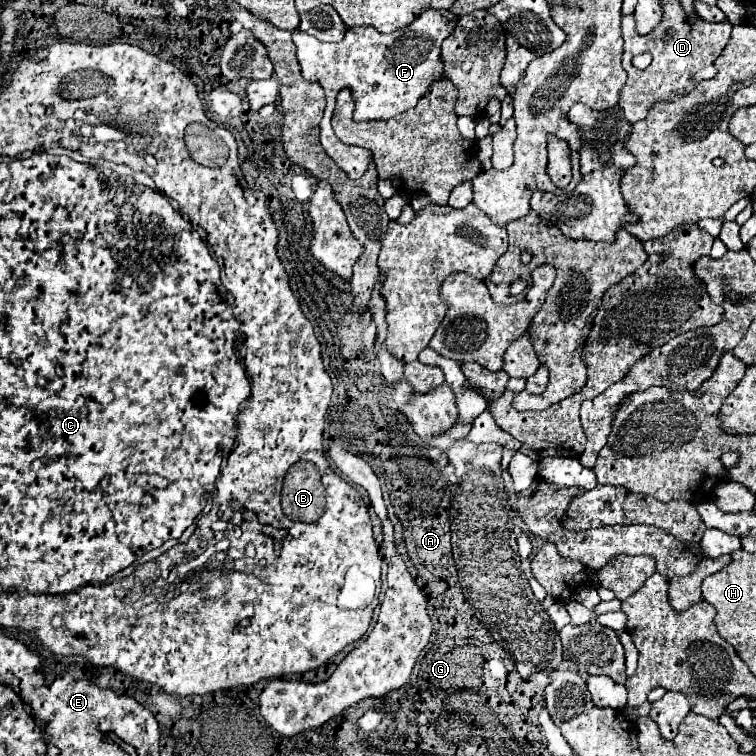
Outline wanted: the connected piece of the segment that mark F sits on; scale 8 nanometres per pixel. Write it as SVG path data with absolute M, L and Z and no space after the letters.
M429 9L423 11L409 27L395 33L381 33L375 27L351 27L339 43L323 43L303 31L293 33L303 77L321 83L325 89L327 107L321 121L321 145L351 179L357 179L367 171L371 153L355 145L345 145L335 137L331 129L331 115L337 93L343 87L351 89L359 119L361 115L365 119L391 119L393 115L415 107L415 103L423 97L423 91L427 91L435 79L443 77L443 65L439 59L441 41L451 35L455 23L455 13Z

